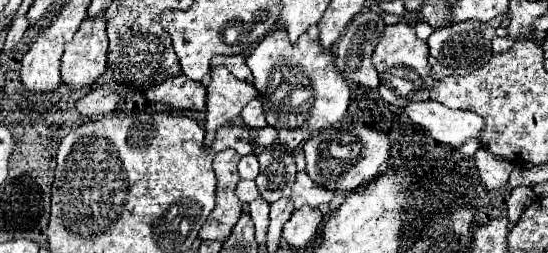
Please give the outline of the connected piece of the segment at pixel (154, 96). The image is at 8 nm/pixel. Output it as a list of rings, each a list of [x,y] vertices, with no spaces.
[[[179,73],[177,77],[169,77],[169,81],[161,81],[161,85],[151,87],[147,91],[149,101],[165,101],[179,109],[193,111],[205,109],[205,97],[207,97],[205,85],[185,77],[183,73]]]

